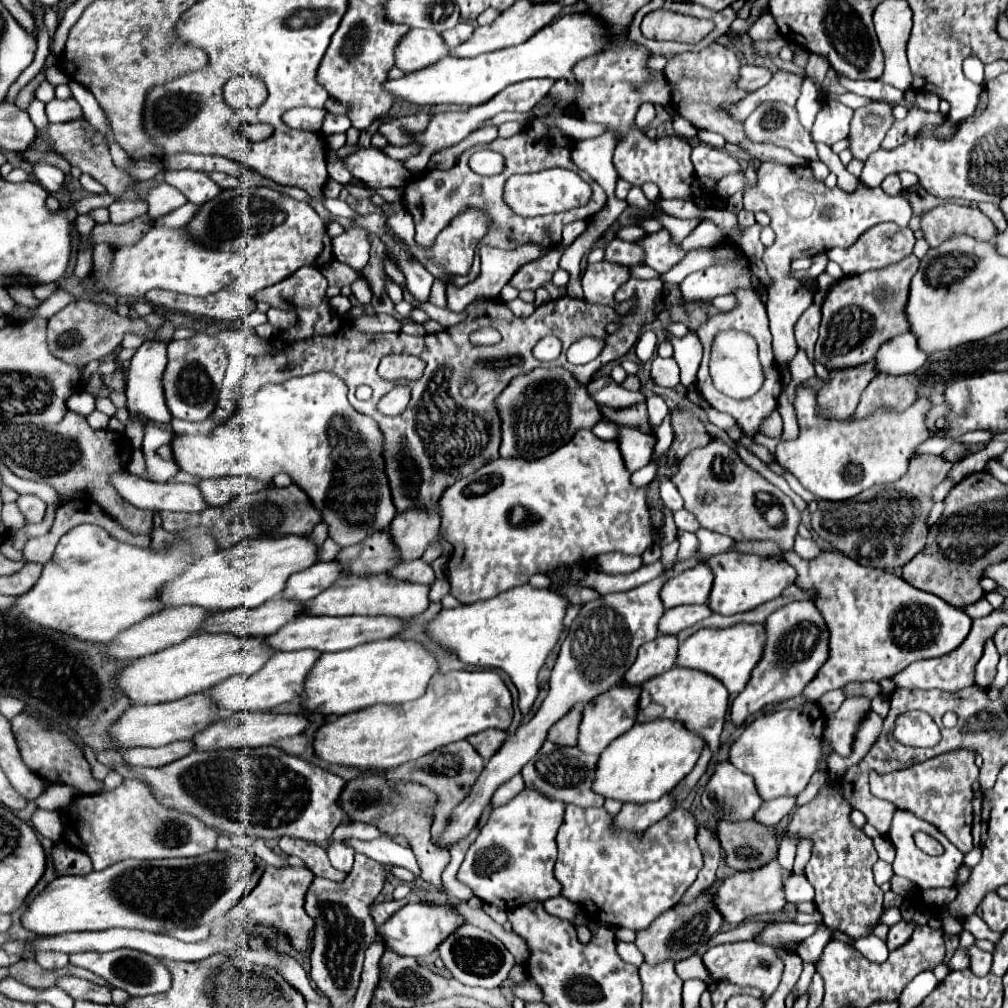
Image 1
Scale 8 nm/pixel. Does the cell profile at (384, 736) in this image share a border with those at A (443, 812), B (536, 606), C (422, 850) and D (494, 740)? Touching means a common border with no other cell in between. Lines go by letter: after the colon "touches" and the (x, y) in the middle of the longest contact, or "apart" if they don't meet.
A: touches (425, 754)
B: touches (490, 668)
C: touches (375, 771)
D: touches (487, 728)

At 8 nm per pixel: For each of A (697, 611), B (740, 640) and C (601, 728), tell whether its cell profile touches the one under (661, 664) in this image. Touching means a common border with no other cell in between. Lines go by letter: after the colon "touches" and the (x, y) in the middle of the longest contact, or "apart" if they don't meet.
A: touches (668, 634)
B: touches (677, 653)
C: touches (631, 685)

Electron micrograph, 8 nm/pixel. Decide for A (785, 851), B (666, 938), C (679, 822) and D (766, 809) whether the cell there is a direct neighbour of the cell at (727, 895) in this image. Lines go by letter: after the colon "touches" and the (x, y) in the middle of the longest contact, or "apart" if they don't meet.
A: touches (783, 867)
B: touches (715, 904)
C: apart
D: apart

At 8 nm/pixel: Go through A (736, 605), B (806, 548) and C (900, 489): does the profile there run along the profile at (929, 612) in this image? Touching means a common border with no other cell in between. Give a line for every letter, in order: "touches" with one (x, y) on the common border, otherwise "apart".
A: touches (793, 567)
B: touches (805, 558)
C: touches (862, 564)

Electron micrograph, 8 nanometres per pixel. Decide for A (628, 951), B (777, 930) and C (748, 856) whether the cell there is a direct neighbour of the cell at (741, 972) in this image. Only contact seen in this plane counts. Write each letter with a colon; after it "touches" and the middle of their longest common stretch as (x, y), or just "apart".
A: apart
B: touches (775, 943)
C: apart

